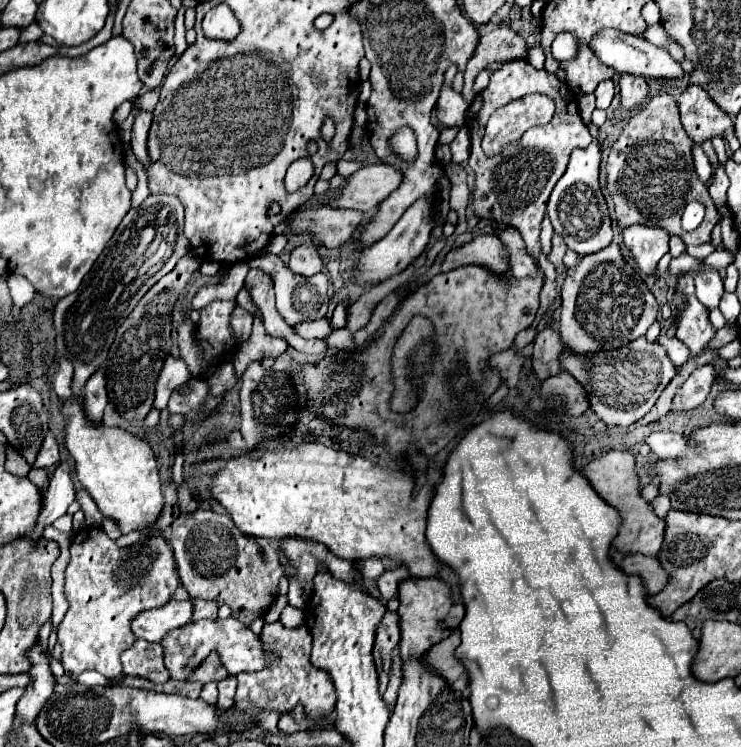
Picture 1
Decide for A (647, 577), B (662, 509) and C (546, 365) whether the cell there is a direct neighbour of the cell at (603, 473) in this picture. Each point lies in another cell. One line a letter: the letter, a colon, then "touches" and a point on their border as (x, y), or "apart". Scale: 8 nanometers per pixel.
A: touches (642, 554)
B: touches (654, 512)
C: apart

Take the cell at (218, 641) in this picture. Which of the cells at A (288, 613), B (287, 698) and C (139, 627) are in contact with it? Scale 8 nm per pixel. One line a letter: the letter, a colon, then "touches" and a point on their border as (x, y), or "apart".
A: apart
B: touches (267, 664)
C: touches (174, 629)

